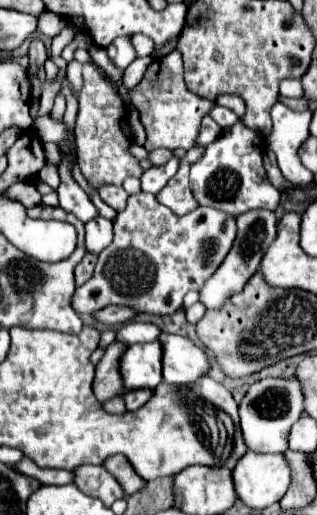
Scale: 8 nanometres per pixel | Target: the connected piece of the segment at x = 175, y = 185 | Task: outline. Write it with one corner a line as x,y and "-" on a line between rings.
184,156
180,160
180,168
178,168
176,176
170,178
170,182
156,194
156,198
178,216
182,216
198,206
194,202
194,196
188,186
188,168
190,168
190,158

